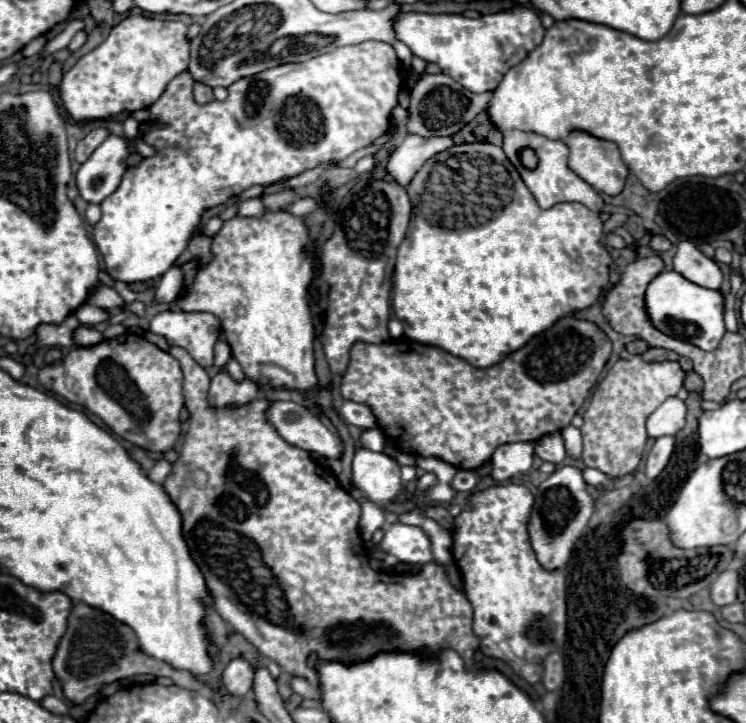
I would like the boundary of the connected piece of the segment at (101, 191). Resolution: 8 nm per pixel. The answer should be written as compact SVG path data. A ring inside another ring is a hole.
M110 134L80 166L76 172L76 186L86 202L100 204L118 188L126 172L126 158L132 142L130 138Z

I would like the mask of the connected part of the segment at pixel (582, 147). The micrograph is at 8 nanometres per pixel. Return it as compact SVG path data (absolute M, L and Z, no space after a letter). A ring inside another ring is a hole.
M572 130L566 138L566 144L570 148L570 158L568 158L568 164L570 168L582 176L582 180L586 180L594 190L598 192L606 192L606 194L620 194L624 184L626 184L626 176L628 176L628 168L626 164L622 162L620 158L620 150L614 142L610 140L602 140L602 138L596 138L584 130Z

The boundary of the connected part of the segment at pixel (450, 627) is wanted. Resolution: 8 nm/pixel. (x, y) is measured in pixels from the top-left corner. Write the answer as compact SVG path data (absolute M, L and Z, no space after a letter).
M172 346L168 350L182 366L184 372L184 398L186 398L186 410L190 412L190 428L184 438L184 446L180 450L178 460L172 464L170 476L164 480L164 492L170 496L170 502L176 506L176 510L182 516L182 536L190 548L192 560L198 564L200 572L204 574L206 588L208 588L208 598L210 606L236 630L240 632L250 644L258 648L258 652L274 662L278 662L288 674L292 676L302 676L310 680L314 686L318 686L318 674L314 668L306 664L306 658L310 652L316 652L324 660L342 660L342 662L356 662L356 660L368 660L370 656L378 654L380 650L430 650L436 652L440 648L454 648L466 662L468 668L472 668L472 654L478 648L478 638L472 632L472 606L468 598L452 588L446 568L438 562L430 562L422 566L418 574L404 574L402 580L396 580L394 576L382 576L380 572L372 570L368 564L368 554L364 550L364 542L358 536L358 520L360 520L360 504L346 492L342 490L334 474L326 468L320 470L318 464L312 462L306 450L296 448L288 444L276 428L268 422L266 418L266 408L268 400L252 400L244 406L224 406L224 408L212 408L206 400L208 396L208 386L210 386L210 376L206 370L192 360L192 356L178 346Z

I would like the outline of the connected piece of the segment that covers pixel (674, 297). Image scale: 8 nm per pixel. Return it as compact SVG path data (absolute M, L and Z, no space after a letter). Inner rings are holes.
M664 270L658 274L646 290L646 308L652 324L664 334L690 342L702 350L716 350L722 336L726 334L724 326L724 296L720 290L702 288L678 272Z

